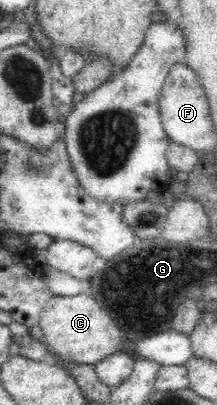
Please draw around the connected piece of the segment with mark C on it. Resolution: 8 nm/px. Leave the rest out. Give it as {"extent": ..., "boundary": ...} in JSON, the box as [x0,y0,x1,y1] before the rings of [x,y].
{"extent":[38,292,124,365],"boundary":[[[84,292],[76,296],[52,297],[42,309],[38,324],[43,330],[50,354],[55,353],[62,359],[72,360],[77,364],[96,365],[124,347],[124,344],[120,346],[124,338],[120,336],[120,330],[112,318],[102,312],[96,300],[86,296]]]}

